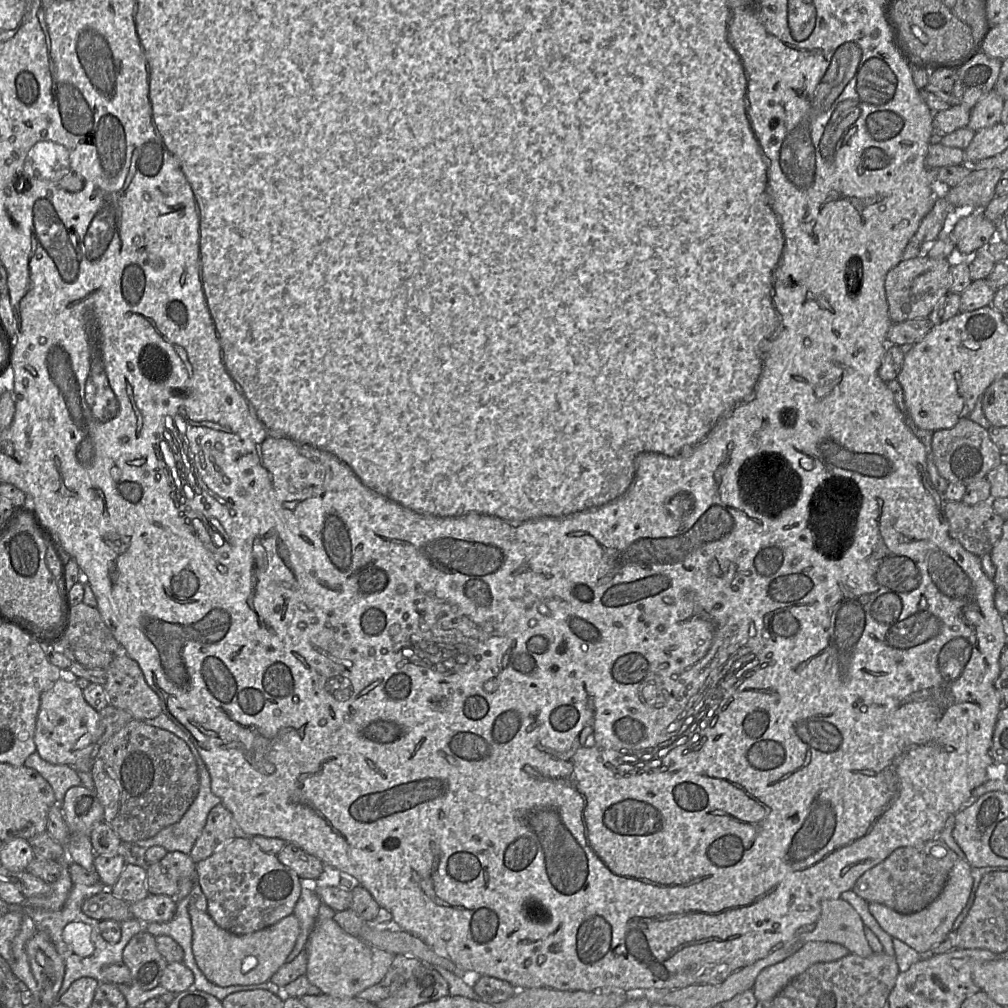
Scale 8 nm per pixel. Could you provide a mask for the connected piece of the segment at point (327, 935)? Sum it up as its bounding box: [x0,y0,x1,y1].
[304,915,394,998]

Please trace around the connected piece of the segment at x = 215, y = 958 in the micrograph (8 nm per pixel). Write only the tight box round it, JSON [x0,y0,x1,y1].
[189,906,300,987]

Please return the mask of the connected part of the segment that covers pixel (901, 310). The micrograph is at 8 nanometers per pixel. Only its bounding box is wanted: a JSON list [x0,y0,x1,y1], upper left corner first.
[885,254,955,323]

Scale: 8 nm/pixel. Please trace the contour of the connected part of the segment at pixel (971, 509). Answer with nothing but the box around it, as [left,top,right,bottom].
[946,500,1005,557]

